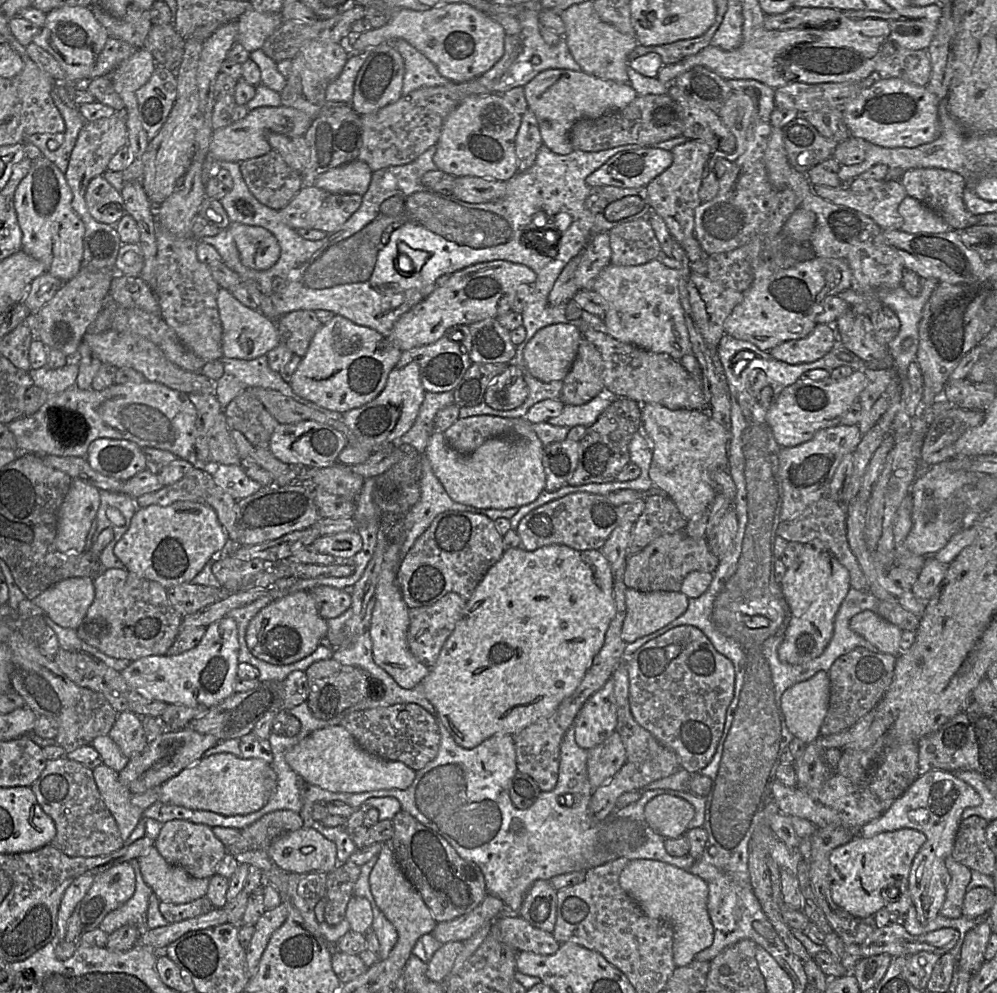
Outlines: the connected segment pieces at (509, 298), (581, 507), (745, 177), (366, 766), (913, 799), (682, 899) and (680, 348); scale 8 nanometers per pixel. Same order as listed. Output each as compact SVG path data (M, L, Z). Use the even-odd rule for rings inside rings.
M505 260L468 266L452 273L442 286L437 286L429 296L401 315L387 339L405 351L436 342L452 326L497 318L511 310L517 288L521 284L531 285L536 277L531 268Z
M571 493L528 513L519 523L521 546L528 551L560 544L576 550L600 550L612 531L627 522L635 523L645 508L645 496L632 503L614 505L604 495Z
M728 79L732 90L749 95L755 102L755 121L747 132L747 147L732 167L720 178L719 192L695 210L694 234L704 255L732 251L747 243L778 204L778 190L768 180L764 163L771 135L770 115L775 108L775 89L755 79Z
M341 725L313 731L285 754L285 761L301 779L332 792L360 793L382 789L407 789L416 771L401 761L386 760L362 749Z
M930 770L919 776L880 817L860 829L860 835L863 837L872 837L878 833L903 828L925 834L926 842L913 859L908 883L917 919L922 924L939 915L946 900L946 892L951 880L946 859L952 853L962 812L981 803L980 795L970 785L958 779L953 772Z
M652 859L631 860L622 871L619 884L650 918L660 919L673 928L673 960L683 967L694 960L697 953L708 948L714 928L708 910L708 886L699 876L668 863Z
M703 258L685 268L669 268L659 259L632 266L605 266L594 283L594 290L605 301L605 331L613 338L654 353L665 353L681 360L691 353L691 342L680 302L679 283L692 272L706 274Z

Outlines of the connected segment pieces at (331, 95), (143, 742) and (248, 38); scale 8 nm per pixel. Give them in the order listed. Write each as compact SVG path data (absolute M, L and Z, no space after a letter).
M367 52L349 56L339 76L327 84L325 90L326 104L351 104L355 79L366 57Z
M130 711L118 713L109 736L128 758L143 750L149 741L141 717Z
M246 11L237 20L238 34L236 42L248 52L261 49L265 40L278 28L283 18L281 13Z

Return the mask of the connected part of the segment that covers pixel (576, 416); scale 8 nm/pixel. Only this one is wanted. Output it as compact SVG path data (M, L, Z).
M604 390L583 405L564 405L559 416L552 417L546 422L555 426L572 428L578 425L589 427L596 422L598 417L610 405L611 396Z

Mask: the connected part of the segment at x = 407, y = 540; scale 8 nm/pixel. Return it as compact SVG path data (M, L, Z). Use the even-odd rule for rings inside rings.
M422 455L422 460L419 463L419 486L420 499L419 501L397 521L397 527L402 527L403 539L400 547L401 559L408 553L417 538L428 528L433 519L440 513L454 510L462 512L470 512L487 516L489 519L495 521L499 518L511 519L519 508L509 509L479 509L470 505L462 504L453 501L446 493L444 487L434 475L431 465L425 455Z

